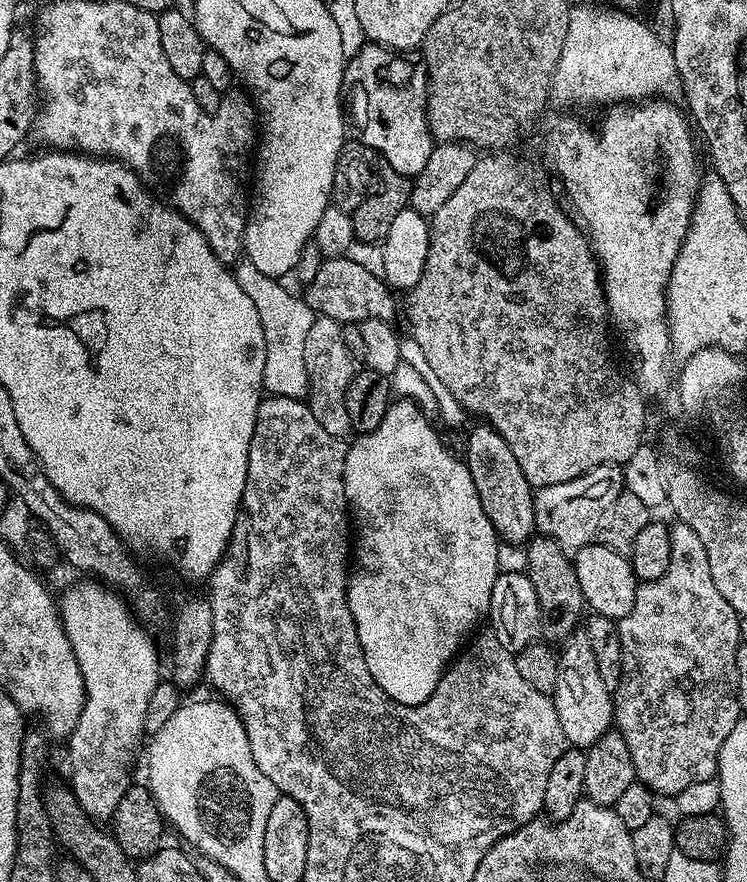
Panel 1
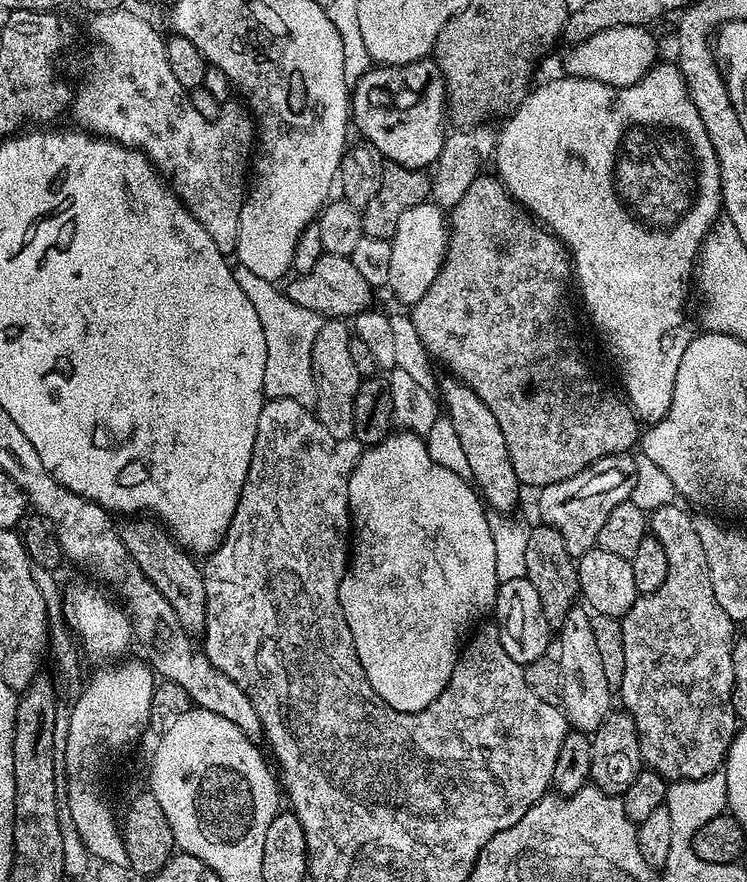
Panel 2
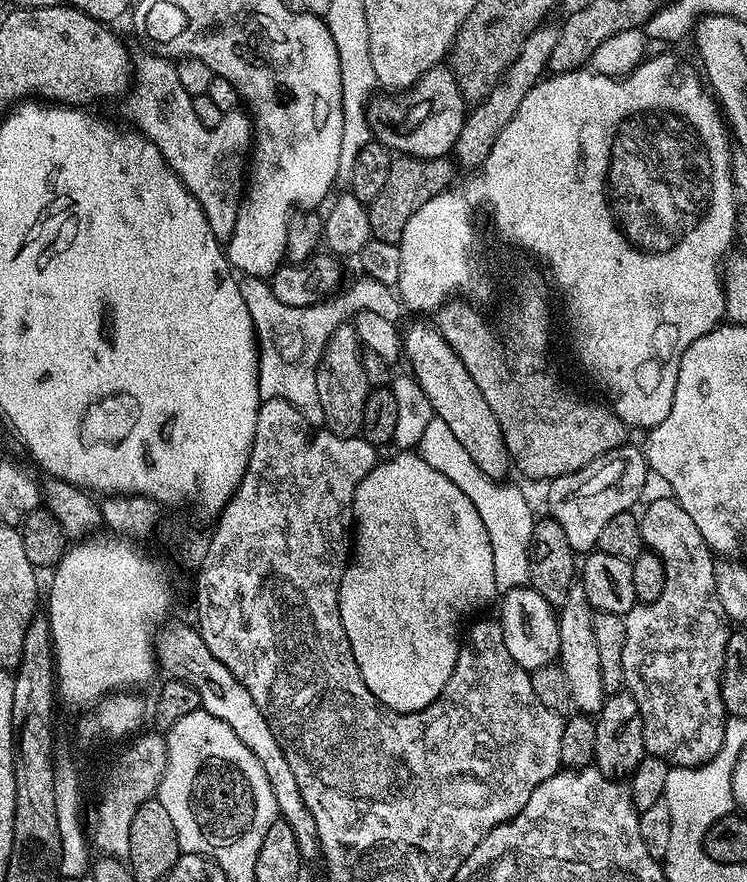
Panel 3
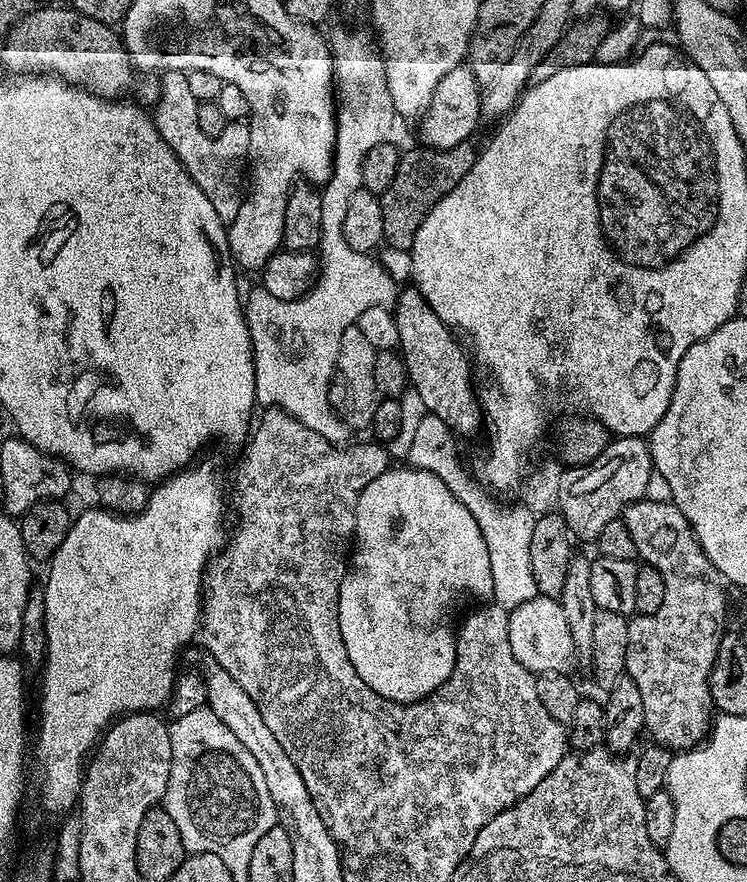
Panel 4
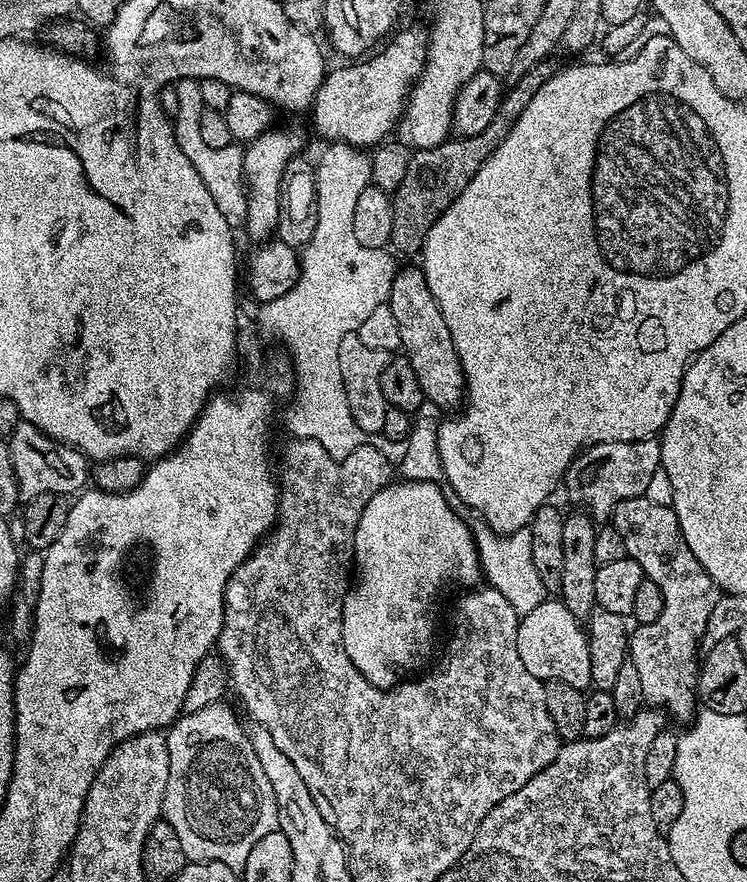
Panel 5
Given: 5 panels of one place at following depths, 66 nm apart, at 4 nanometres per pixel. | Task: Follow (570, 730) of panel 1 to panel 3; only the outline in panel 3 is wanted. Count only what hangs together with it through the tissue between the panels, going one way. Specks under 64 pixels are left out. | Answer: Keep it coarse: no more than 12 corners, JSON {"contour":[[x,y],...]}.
{"contour":[[573,583],[558,610],[558,663],[572,708],[604,705],[594,609]]}

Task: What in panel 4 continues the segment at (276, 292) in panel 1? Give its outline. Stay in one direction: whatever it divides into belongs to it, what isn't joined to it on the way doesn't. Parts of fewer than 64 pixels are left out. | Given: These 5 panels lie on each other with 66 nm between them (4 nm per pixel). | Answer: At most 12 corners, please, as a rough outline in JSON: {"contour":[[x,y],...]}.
{"contour":[[317,284],[242,307],[257,405],[340,446],[342,334],[360,315]]}

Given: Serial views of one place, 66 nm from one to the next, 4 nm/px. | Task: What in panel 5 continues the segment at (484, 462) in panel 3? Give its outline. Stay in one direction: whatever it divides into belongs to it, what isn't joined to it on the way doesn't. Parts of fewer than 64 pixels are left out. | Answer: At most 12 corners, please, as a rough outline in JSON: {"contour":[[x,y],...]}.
{"contour":[[423,267],[388,305],[425,401],[459,409],[464,371]]}

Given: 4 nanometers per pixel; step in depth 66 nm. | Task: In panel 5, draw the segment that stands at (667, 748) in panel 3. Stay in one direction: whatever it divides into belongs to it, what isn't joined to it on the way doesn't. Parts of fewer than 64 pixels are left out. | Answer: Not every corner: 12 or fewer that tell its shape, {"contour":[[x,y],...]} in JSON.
{"contour":[[645,495],[610,524],[659,586],[658,622],[629,635],[649,705],[691,721],[697,656],[722,593]]}

